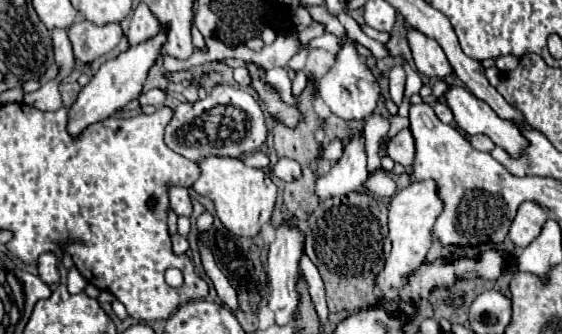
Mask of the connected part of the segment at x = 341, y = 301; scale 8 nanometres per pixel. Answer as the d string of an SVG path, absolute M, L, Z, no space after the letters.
M363 192L327 198L311 212L307 228L313 234L315 250L311 262L325 282L329 310L359 310L369 304L377 294L375 276L383 268L387 256L387 206Z

